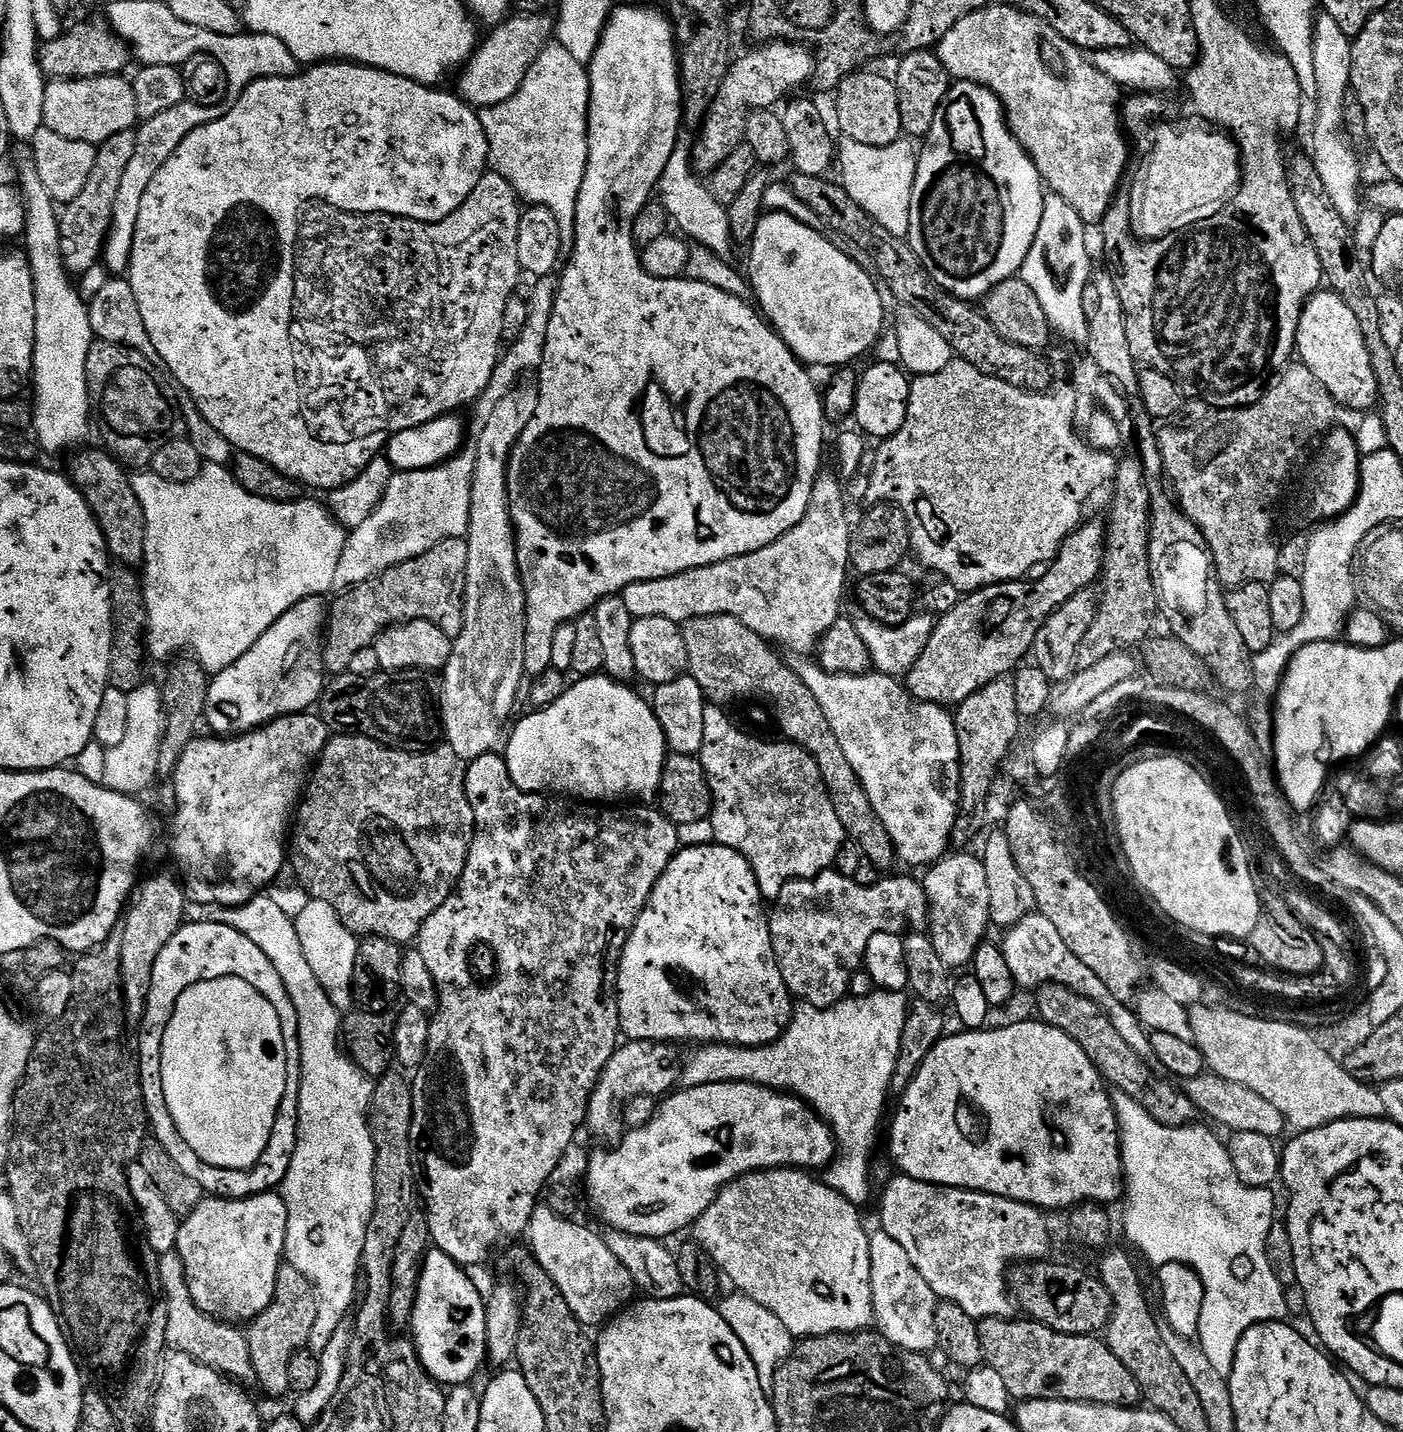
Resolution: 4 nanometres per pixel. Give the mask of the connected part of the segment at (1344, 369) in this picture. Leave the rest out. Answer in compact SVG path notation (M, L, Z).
M1321 290L1306 301L1298 322L1296 352L1299 363L1306 365L1310 374L1330 390L1337 405L1364 410L1377 407L1380 387L1372 365L1372 351L1366 346L1366 338L1362 338L1358 318L1354 318L1350 306L1342 302L1337 292Z

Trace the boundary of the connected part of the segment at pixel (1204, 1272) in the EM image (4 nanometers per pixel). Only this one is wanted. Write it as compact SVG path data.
M1113 1091L1110 1096L1110 1108L1116 1111L1115 1127L1118 1129L1120 1138L1120 1160L1124 1164L1124 1188L1126 1191L1122 1196L1124 1204L1124 1232L1128 1235L1128 1240L1149 1260L1153 1266L1162 1264L1185 1264L1190 1266L1198 1274L1198 1278L1204 1287L1204 1301L1202 1302L1202 1318L1200 1319L1200 1330L1198 1333L1198 1343L1206 1352L1206 1357L1210 1358L1211 1365L1224 1377L1232 1373L1234 1366L1234 1354L1238 1350L1238 1342L1246 1330L1250 1330L1256 1324L1266 1324L1269 1322L1284 1322L1289 1319L1289 1313L1284 1297L1285 1287L1275 1276L1274 1270L1267 1260L1267 1235L1270 1234L1271 1226L1277 1219L1276 1216L1276 1196L1272 1188L1251 1188L1246 1186L1234 1174L1234 1162L1230 1162L1227 1143L1223 1139L1219 1140L1211 1127L1203 1128L1200 1122L1187 1124L1185 1128L1171 1128L1165 1124L1158 1123L1134 1098L1130 1098L1124 1092Z

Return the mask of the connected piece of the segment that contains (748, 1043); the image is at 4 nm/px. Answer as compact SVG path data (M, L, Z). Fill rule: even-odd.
M709 842L697 848L681 847L654 886L646 906L640 912L632 933L620 958L620 967L616 973L616 994L620 1010L620 1031L628 1040L650 1040L653 1042L677 1042L676 1040L700 1040L701 1045L737 1044L743 1048L760 1048L764 1044L773 1044L788 1027L794 1011L794 1000L786 982L783 981L778 962L775 960L774 946L771 940L769 917L766 915L766 901L760 894L760 887L754 878L750 862L742 854L724 844Z

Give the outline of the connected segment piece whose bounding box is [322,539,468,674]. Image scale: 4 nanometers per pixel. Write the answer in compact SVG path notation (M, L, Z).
M467 539L442 541L416 560L402 562L384 573L370 578L348 591L341 591L337 600L330 604L326 612L326 627L322 633L322 659L324 671L328 674L348 672L350 658L358 650L373 647L376 637L394 624L406 624L410 620L429 620L450 638L454 638L464 625L464 575L466 574Z

